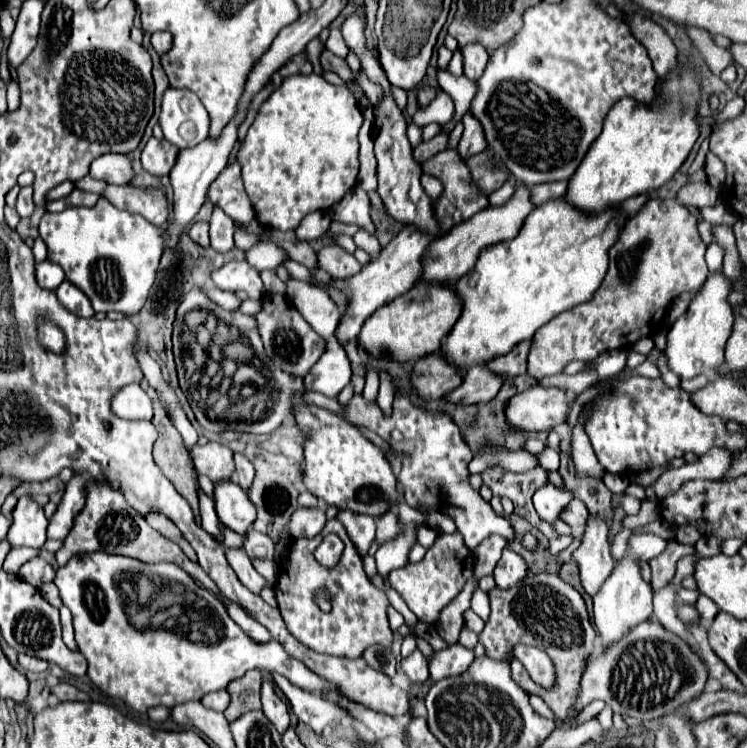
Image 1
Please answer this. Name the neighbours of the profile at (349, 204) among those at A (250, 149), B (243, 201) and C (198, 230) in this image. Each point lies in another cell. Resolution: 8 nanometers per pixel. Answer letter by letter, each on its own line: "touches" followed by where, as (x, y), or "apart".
A: touches (340, 199)
B: apart
C: apart

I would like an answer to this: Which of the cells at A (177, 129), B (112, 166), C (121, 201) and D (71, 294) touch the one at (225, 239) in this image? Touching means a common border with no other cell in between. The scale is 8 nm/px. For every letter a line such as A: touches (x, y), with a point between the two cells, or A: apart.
A: apart
B: apart
C: apart
D: apart

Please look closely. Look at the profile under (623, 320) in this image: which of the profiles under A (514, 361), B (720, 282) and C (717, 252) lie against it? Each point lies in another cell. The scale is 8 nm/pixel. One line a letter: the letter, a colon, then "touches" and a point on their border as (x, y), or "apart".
A: touches (527, 356)
B: touches (702, 283)
C: touches (705, 260)

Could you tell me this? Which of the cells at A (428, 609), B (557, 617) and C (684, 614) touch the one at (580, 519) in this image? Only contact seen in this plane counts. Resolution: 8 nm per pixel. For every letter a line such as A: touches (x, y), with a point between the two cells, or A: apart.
A: apart
B: apart
C: apart

